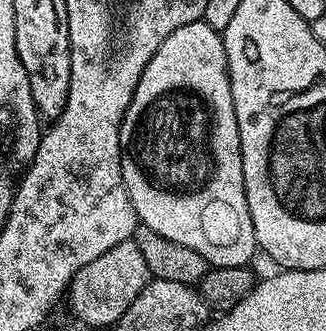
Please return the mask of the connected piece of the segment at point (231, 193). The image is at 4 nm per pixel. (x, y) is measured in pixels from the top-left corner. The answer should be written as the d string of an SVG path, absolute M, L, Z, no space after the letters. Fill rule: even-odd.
M203 20L193 21L184 27L176 27L176 31L172 31L172 35L168 35L168 39L164 39L164 43L160 43L160 47L156 51L156 55L152 55L148 67L144 67L144 75L140 75L140 83L132 95L132 103L128 103L128 111L122 120L120 143L122 144L122 178L126 184L132 207L137 211L138 220L145 228L164 235L164 239L172 239L172 243L180 243L184 247L196 251L211 266L234 267L251 264L250 260L253 259L254 253L256 254L256 242L252 227L252 215L248 211L248 199L244 191L240 131L232 103L232 87L226 66L226 52L219 30L208 27Z

